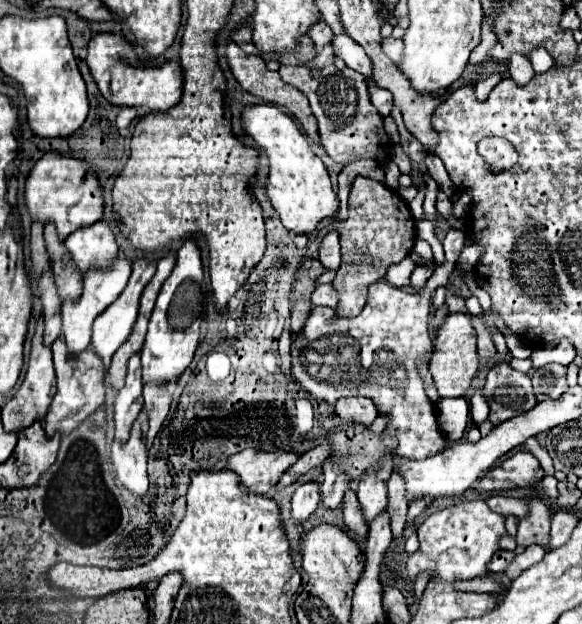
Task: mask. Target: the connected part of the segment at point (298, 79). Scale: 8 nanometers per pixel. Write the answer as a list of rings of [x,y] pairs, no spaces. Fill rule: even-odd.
[[[324,20],[316,22],[308,30],[308,36],[312,38],[316,48],[316,56],[312,58],[312,62],[304,66],[280,66],[280,76],[288,84],[294,84],[310,100],[310,108],[318,120],[320,144],[324,146],[326,154],[340,164],[348,164],[358,158],[376,158],[376,162],[384,164],[386,158],[390,156],[390,140],[384,134],[382,116],[378,114],[378,110],[372,106],[368,98],[364,76],[352,68],[346,68],[342,74],[334,66],[334,54],[330,46],[332,30]],[[310,68],[322,70],[322,96],[320,96],[320,80],[310,78],[308,74]]]

